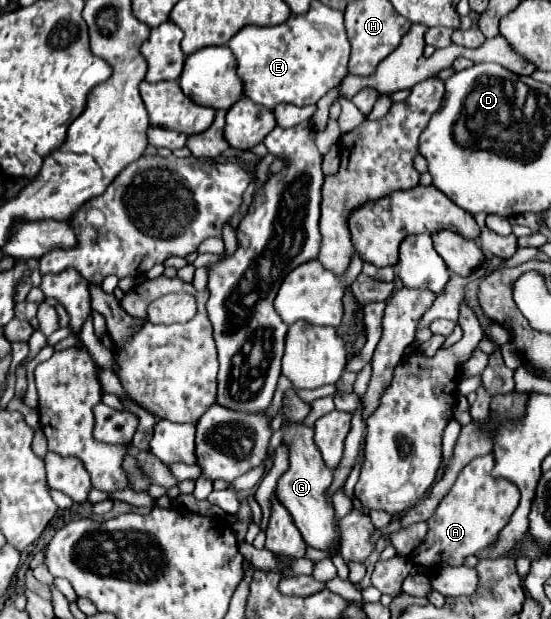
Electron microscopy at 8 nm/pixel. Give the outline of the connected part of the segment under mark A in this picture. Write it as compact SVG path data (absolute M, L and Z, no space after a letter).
M491 454L475 458L461 470L453 488L439 502L435 514L427 520L427 536L409 556L413 564L425 566L429 570L445 566L463 566L467 556L477 554L495 542L497 534L509 522L511 514L519 504L519 492L515 484L509 484L509 480L495 480L491 476L491 470Z

